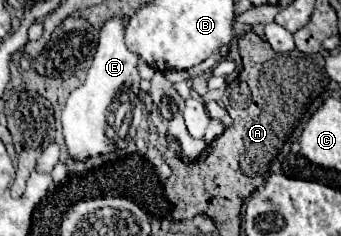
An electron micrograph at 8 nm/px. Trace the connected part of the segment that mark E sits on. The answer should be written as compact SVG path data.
M110 18L100 30L100 44L92 62L92 68L86 74L86 82L70 92L66 106L62 110L62 134L66 142L66 152L72 160L88 160L92 156L108 154L116 150L120 136L116 136L108 124L108 114L112 102L124 90L140 90L140 76L136 72L138 56L132 54L124 44L124 24L122 18Z

